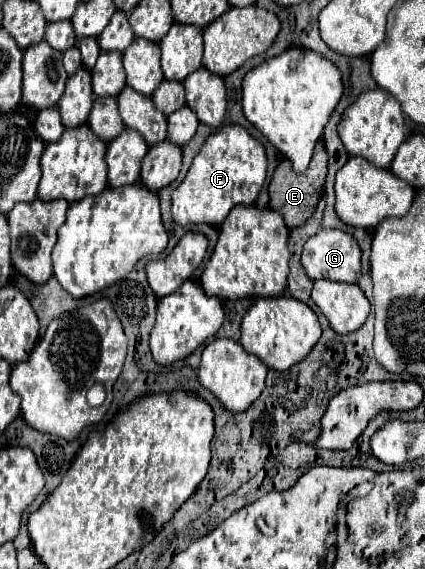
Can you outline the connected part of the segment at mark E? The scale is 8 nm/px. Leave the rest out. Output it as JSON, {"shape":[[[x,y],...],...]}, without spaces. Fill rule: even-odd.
{"shape":[[[321,141],[315,145],[313,159],[311,159],[311,163],[309,163],[305,173],[295,173],[291,169],[291,161],[283,159],[277,165],[277,169],[273,173],[273,179],[269,183],[269,209],[279,211],[289,229],[303,225],[313,215],[313,211],[315,211],[315,207],[317,207],[317,203],[319,203],[321,195],[323,195],[325,175],[327,175],[327,151],[325,151]]]}

